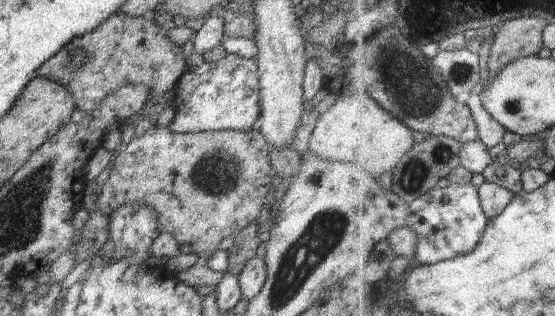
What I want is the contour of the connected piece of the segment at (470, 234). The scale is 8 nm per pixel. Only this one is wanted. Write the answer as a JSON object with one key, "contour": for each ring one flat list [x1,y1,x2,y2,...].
{"contour":[[471,183,434,188,417,198,409,208,407,227,417,234,414,264,437,264,475,252,484,239,491,220,482,204,480,189]]}

